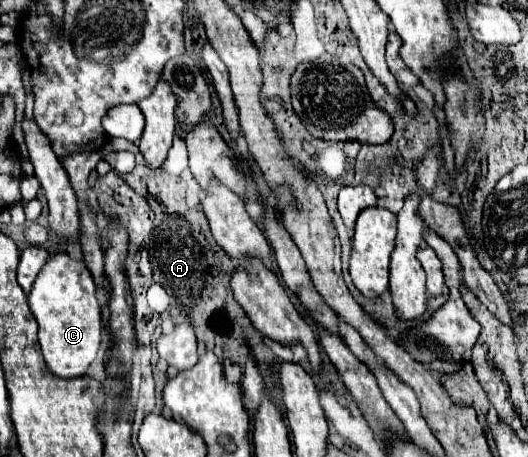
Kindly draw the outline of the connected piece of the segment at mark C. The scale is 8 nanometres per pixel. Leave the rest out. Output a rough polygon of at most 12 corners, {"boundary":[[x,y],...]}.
{"boundary":[[53,255],[29,307],[49,371],[87,375],[101,309],[85,261]]}

